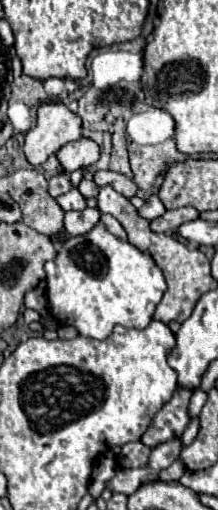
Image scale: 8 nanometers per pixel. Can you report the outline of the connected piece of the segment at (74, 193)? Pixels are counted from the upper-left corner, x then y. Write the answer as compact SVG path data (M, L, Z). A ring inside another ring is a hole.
M72 188L70 192L58 196L56 200L58 200L58 204L62 206L64 212L68 212L68 210L84 210L86 208L86 198L78 192L78 188Z

